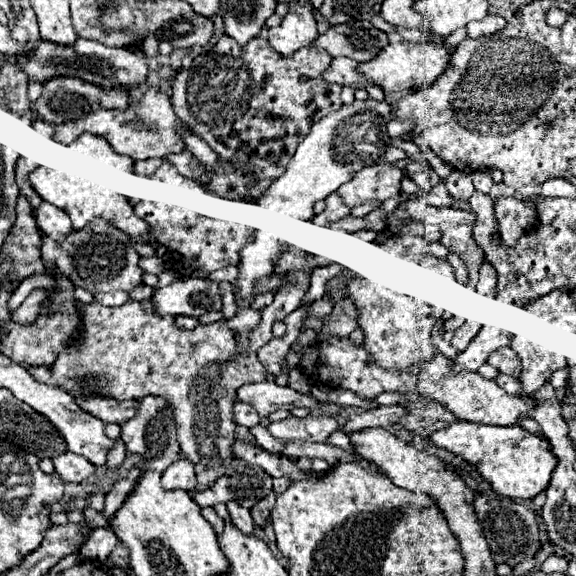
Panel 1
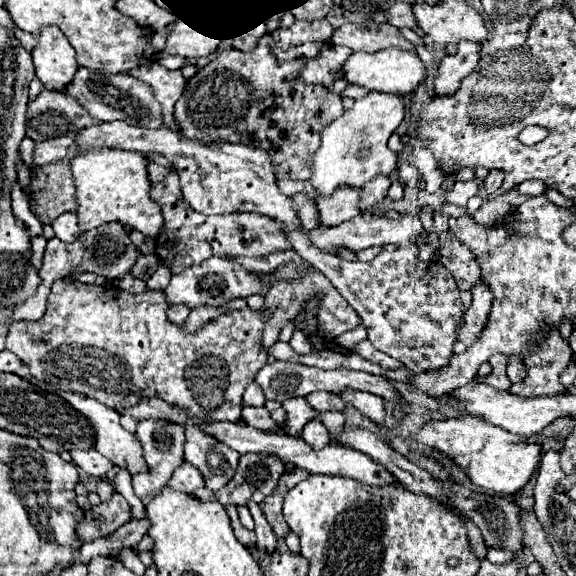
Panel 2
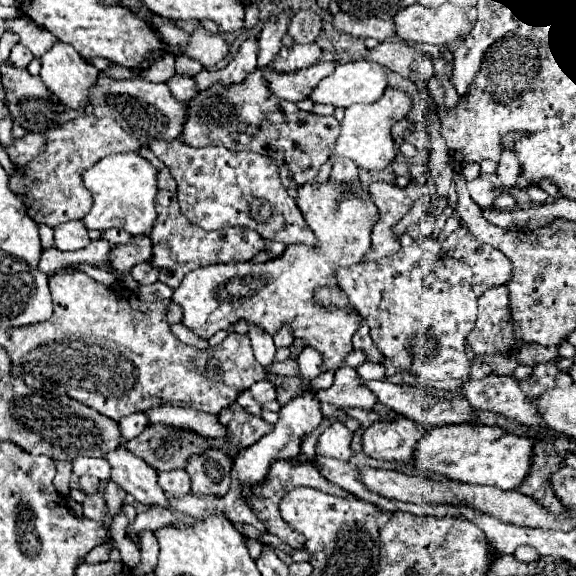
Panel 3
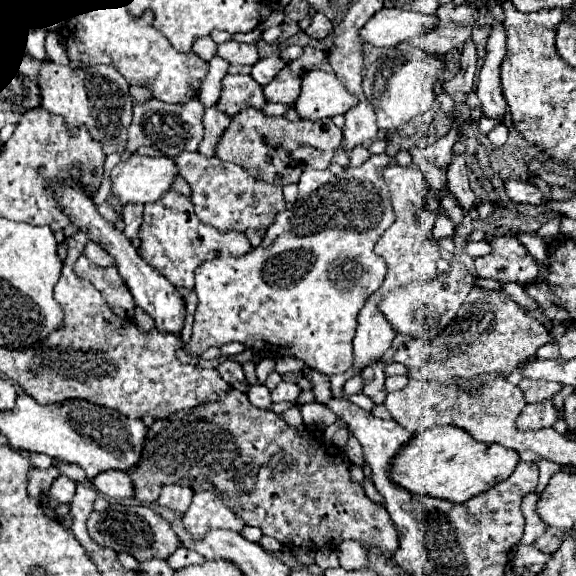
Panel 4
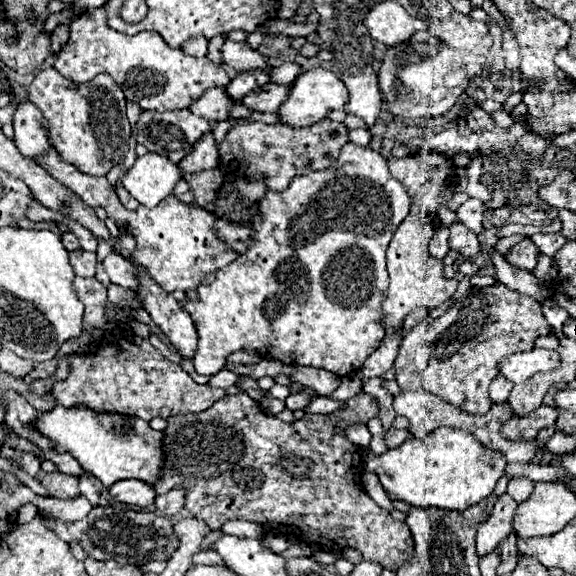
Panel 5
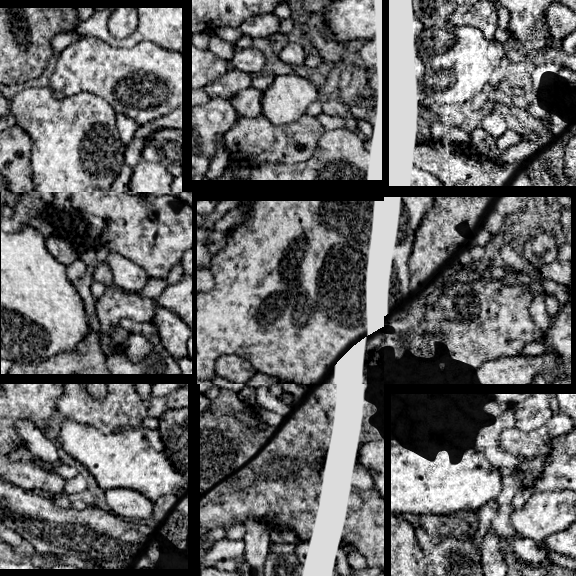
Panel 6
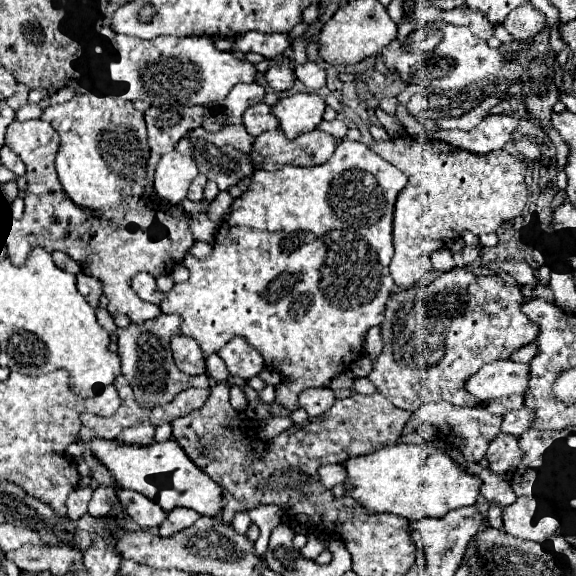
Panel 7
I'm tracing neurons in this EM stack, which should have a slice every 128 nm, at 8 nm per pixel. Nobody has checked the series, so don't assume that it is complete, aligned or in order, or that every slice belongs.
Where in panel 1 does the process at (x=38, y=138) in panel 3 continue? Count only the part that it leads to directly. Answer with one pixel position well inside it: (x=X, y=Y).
(x=160, y=136)

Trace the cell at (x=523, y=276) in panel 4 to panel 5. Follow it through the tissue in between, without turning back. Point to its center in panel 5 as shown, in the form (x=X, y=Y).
(x=524, y=255)

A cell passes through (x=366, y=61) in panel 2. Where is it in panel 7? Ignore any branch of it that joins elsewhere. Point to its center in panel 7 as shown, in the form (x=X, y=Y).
(x=302, y=112)

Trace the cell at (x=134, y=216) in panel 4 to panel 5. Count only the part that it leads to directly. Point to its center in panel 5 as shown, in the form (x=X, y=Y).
(x=128, y=202)

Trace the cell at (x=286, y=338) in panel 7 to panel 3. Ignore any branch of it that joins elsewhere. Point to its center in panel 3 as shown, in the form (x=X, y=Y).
(x=214, y=298)

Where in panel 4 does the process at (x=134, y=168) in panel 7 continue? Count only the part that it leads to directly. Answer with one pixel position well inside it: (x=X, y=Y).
(x=96, y=97)

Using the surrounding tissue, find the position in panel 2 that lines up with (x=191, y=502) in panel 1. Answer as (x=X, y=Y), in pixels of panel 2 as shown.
(x=203, y=496)

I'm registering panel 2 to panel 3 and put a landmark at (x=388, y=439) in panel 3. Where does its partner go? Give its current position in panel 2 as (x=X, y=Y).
(x=388, y=432)

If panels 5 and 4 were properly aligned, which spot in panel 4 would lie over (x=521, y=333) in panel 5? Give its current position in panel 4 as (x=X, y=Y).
(x=521, y=339)

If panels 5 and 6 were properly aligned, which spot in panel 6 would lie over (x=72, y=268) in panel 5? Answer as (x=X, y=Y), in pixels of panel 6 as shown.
(x=56, y=261)

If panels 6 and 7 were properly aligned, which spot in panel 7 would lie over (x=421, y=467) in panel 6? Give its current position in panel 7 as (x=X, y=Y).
(x=414, y=465)

